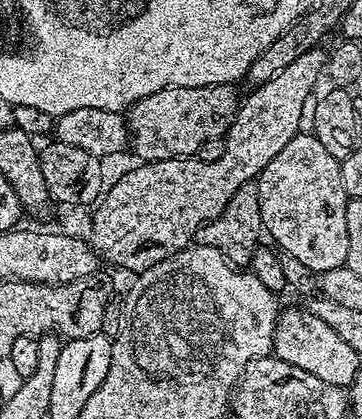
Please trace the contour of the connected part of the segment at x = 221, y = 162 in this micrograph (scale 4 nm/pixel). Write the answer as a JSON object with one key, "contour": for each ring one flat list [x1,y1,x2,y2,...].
{"contour":[[324,47,306,51,306,55,298,55,298,59,290,63,290,67,278,71,274,79,255,86,251,90,252,94,245,96,236,110,236,118,232,120,232,125,224,137,222,159,201,161,199,156,194,156,145,161,137,164,137,169,126,170,113,185,111,182,102,200,91,210,92,248,103,254,107,260,109,257,118,268,129,269,132,275,139,275,145,269,154,267,154,263,162,263,162,259,170,259,170,255,193,244,196,232,206,223,218,219,218,215,222,215,226,203,234,199,234,191,255,182,266,163,270,163,270,159,274,159,274,155,278,155,278,151,282,151,282,147,286,147,286,143,290,143,290,139,294,139,300,132,302,107,305,106,305,100,317,92,316,84,320,77,322,81,328,67,328,55,329,50]]}

